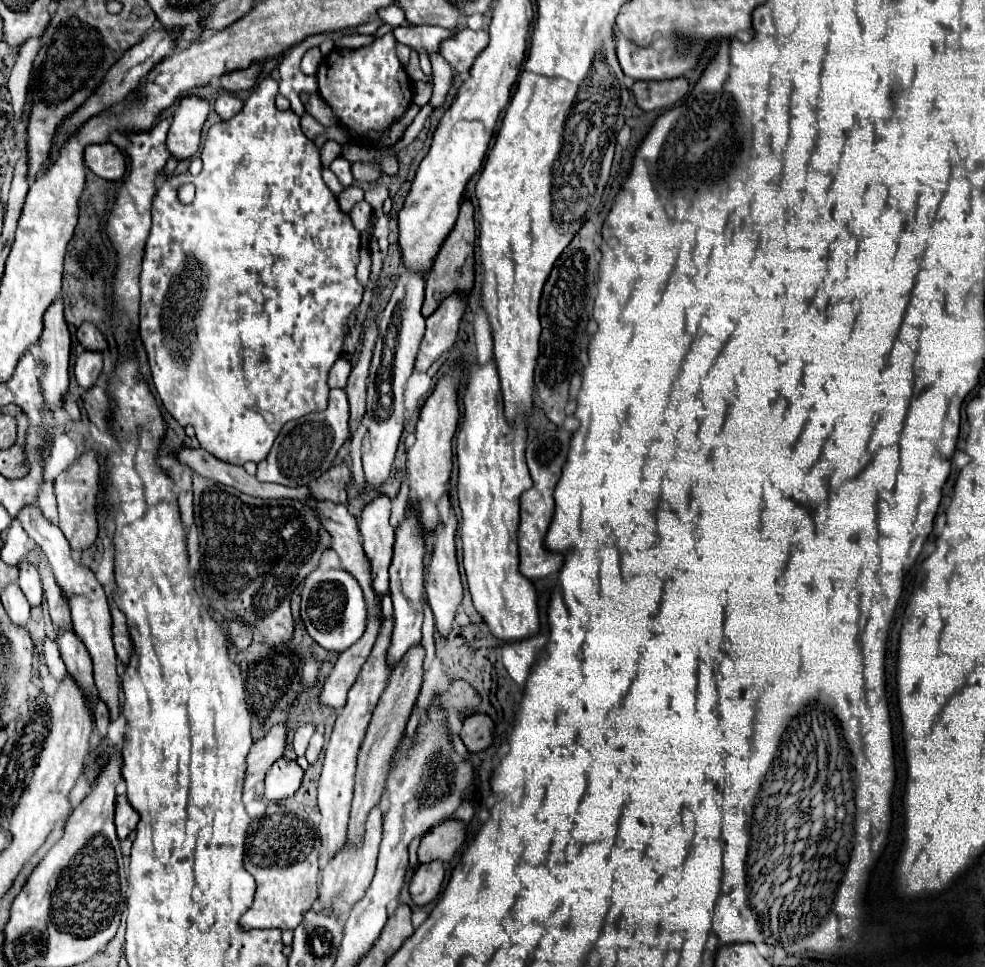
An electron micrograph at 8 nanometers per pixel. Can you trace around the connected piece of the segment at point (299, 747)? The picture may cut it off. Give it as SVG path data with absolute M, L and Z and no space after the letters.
M307 722L307 724L301 724L295 728L295 734L293 734L293 748L297 752L297 756L303 756L305 750L307 750L307 744L309 744L309 738L313 736L315 732L315 724Z

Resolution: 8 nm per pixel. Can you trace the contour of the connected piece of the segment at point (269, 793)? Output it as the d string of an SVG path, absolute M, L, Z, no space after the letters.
M279 758L265 778L265 798L267 800L283 800L293 796L303 780L303 768L289 758Z

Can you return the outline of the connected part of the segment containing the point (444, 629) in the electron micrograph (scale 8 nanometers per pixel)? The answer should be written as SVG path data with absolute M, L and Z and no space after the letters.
M451 512L449 520L445 524L441 524L441 532L435 534L429 574L425 578L425 592L427 592L427 600L431 604L431 610L435 614L435 626L443 636L449 634L453 618L455 618L455 610L463 598L463 584L461 584L457 556L455 556L455 532L457 532L457 516Z

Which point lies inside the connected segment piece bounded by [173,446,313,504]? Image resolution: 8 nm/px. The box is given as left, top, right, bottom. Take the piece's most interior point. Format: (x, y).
(199, 461)

